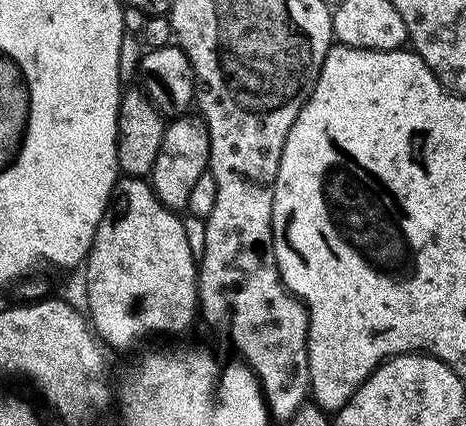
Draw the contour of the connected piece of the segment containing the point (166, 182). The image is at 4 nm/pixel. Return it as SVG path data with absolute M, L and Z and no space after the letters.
M195 114L176 116L164 127L161 150L157 150L157 162L153 162L149 177L150 186L165 207L176 214L182 213L197 178L209 171L210 162L209 134L202 119Z

